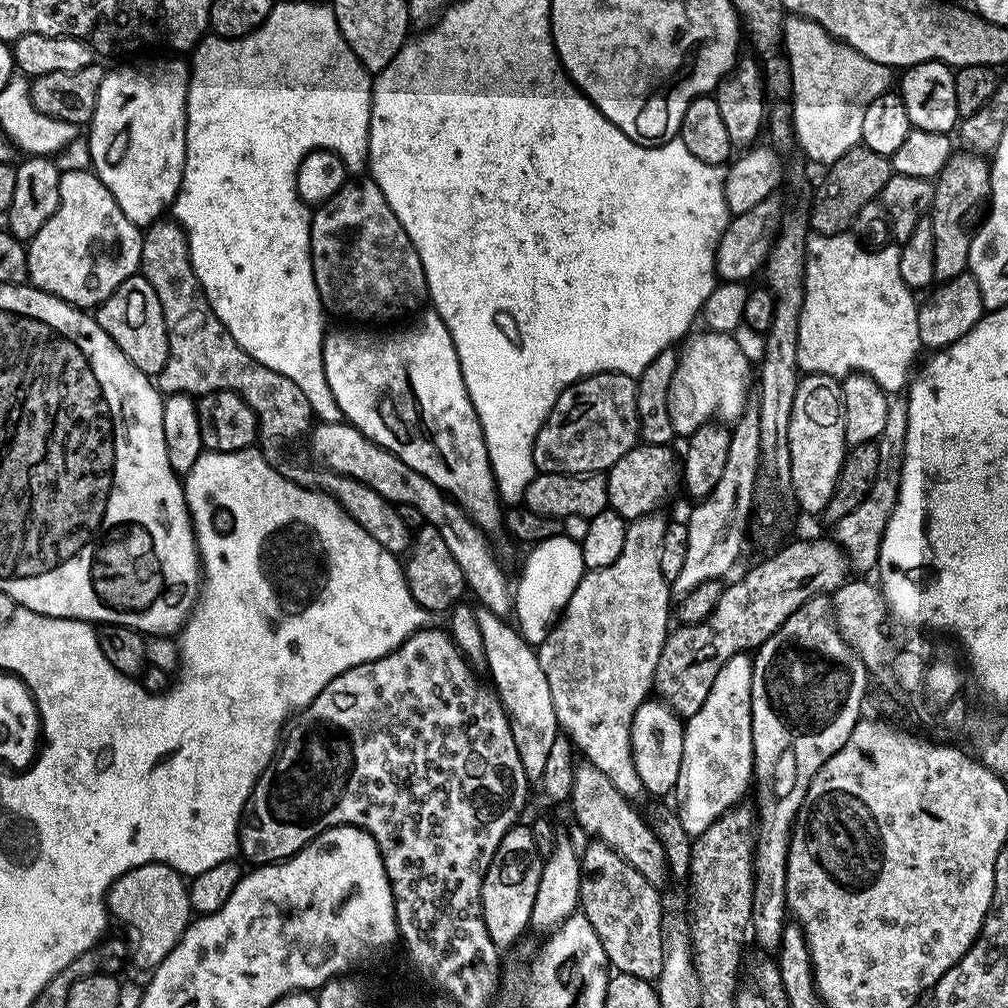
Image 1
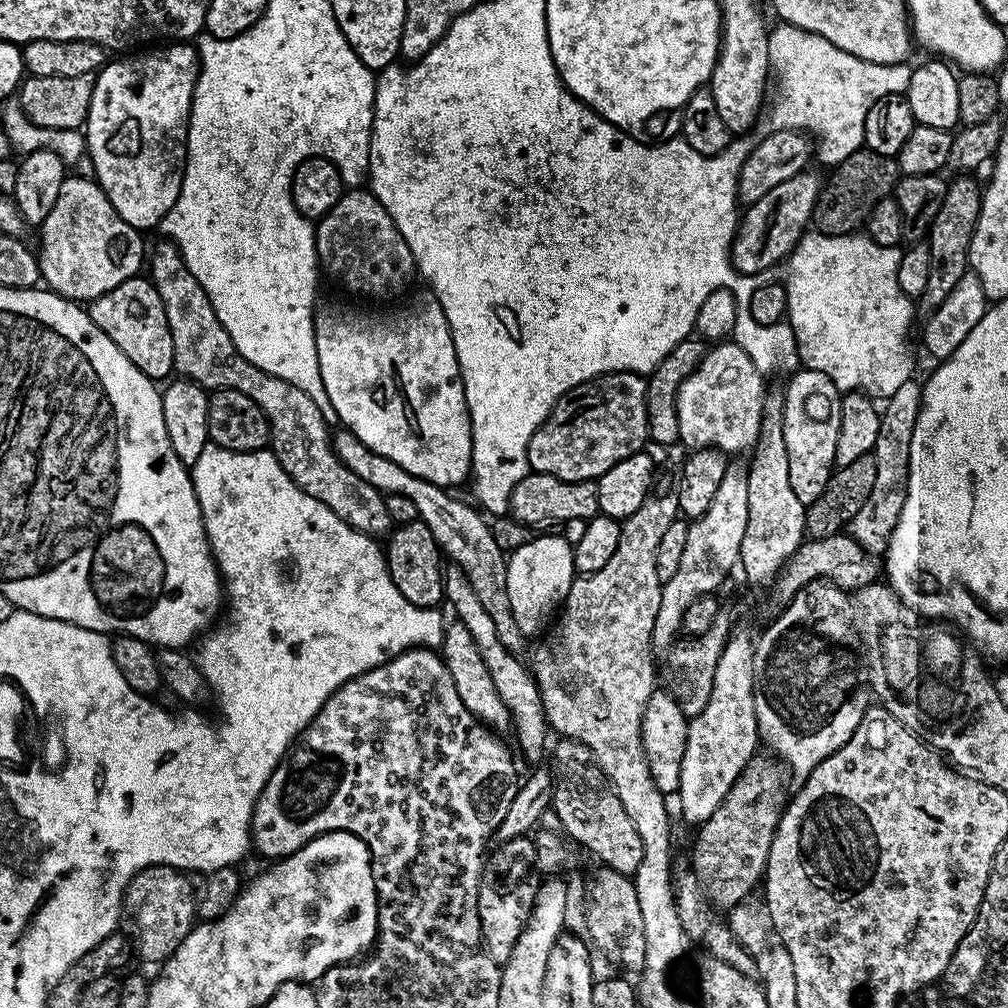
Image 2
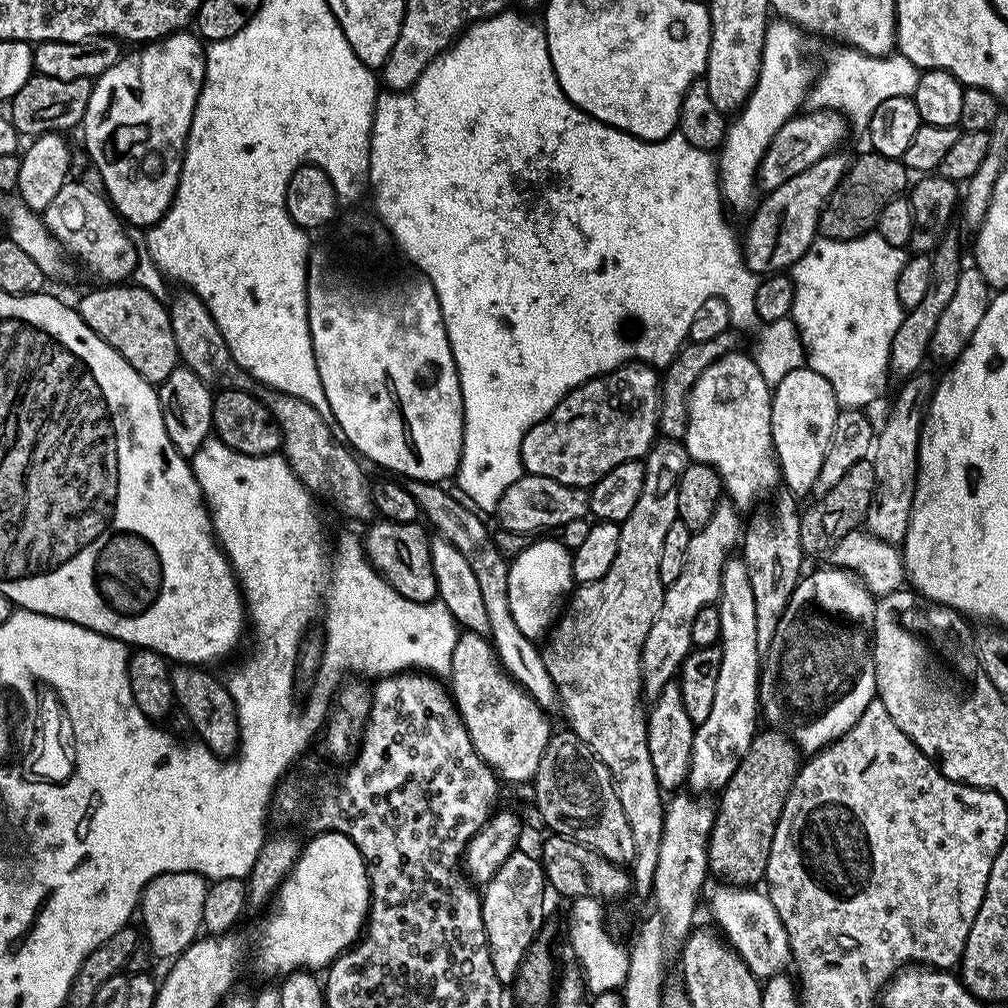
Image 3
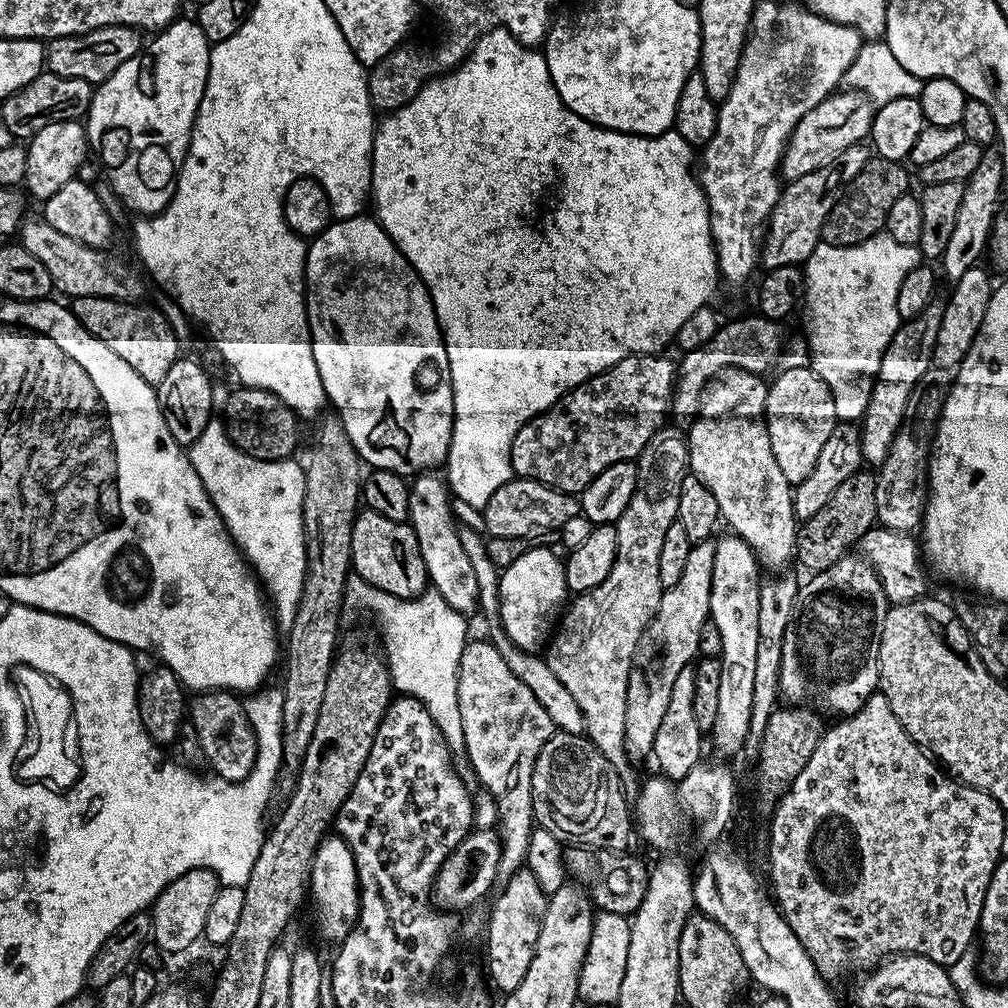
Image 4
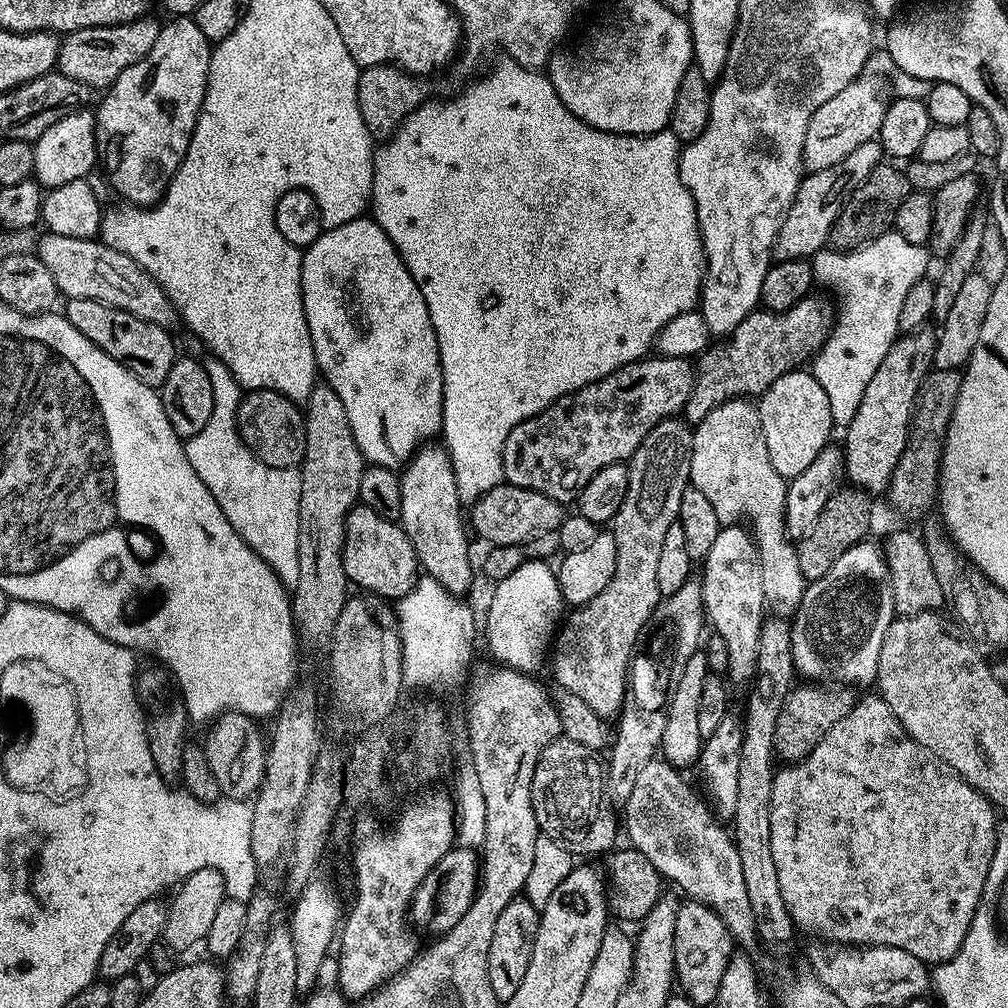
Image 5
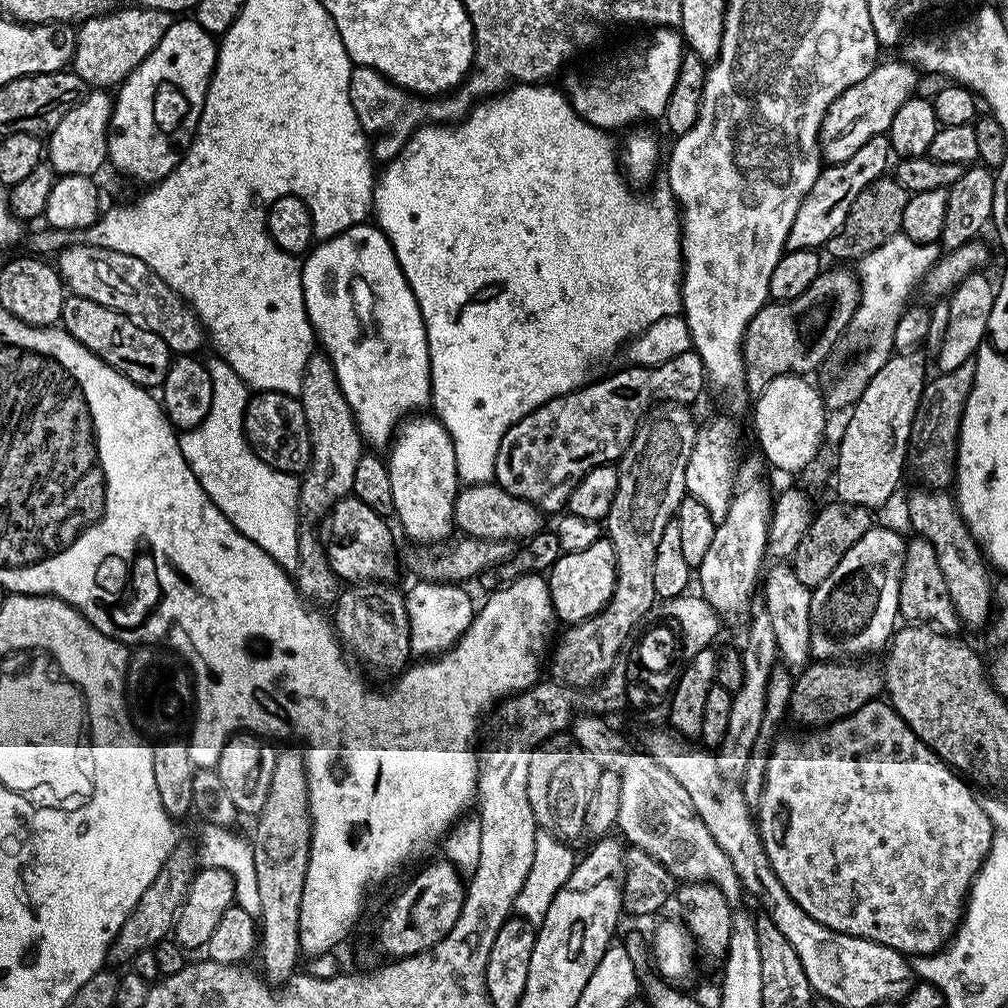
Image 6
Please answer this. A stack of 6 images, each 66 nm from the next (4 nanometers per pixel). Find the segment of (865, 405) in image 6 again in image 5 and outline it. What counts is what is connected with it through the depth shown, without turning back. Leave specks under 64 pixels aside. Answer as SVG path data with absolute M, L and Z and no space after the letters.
M931 327L916 328L913 332L897 335L896 340L886 350L886 358L882 358L882 366L874 370L874 378L870 378L870 386L866 386L866 394L862 394L862 402L858 402L858 414L846 425L848 432L842 439L844 449L844 475L849 485L860 488L869 494L887 493L888 483L894 474L894 466L898 466L898 458L902 458L902 450L906 450L908 428L912 424L912 410L916 407L916 395L924 375L933 367L932 359L936 349L937 333Z

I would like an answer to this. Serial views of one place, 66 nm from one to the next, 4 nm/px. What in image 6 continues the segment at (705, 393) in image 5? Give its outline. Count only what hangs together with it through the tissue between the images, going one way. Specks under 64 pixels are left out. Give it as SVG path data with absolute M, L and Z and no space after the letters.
M832 266L829 270L821 271L818 278L814 278L814 282L810 282L810 290L804 291L803 294L798 294L798 298L790 298L790 302L782 302L781 304L775 302L769 302L764 307L758 310L758 314L754 314L754 318L750 322L750 326L746 330L744 335L744 375L746 377L746 388L749 393L758 394L762 390L766 390L766 386L770 386L770 382L774 382L774 378L779 376L802 376L807 377L808 371L811 368L816 368L828 355L832 352L832 347L840 340L840 335L845 331L849 331L852 319L856 313L856 307L860 305L860 282L855 271L847 272L847 267L844 266Z

